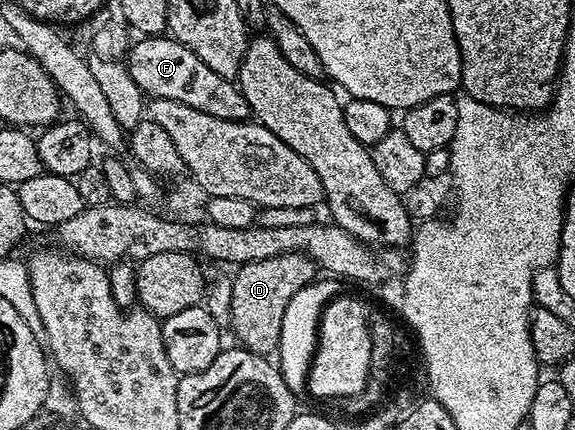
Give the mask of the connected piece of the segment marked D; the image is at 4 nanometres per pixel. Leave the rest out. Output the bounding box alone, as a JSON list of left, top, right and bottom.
[229,252,316,357]

